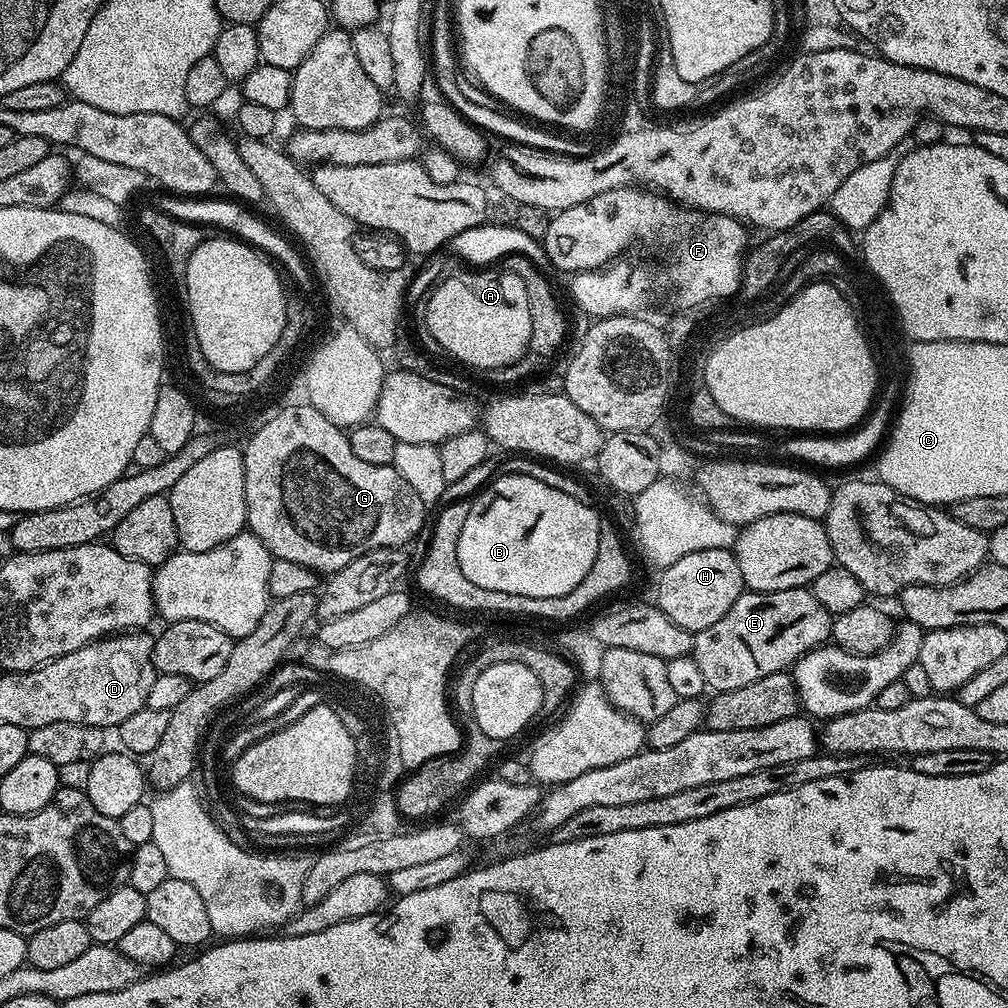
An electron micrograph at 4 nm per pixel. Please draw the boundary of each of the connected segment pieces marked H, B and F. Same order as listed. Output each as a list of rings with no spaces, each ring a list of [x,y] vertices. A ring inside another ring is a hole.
[[[732,548],[694,550],[694,554],[686,554],[663,569],[659,576],[654,597],[656,607],[664,611],[670,622],[678,622],[678,626],[693,634],[706,630],[706,626],[714,626],[746,590]]]
[[[516,470],[509,476],[500,476],[493,484],[488,484],[476,497],[471,497],[468,512],[464,515],[464,529],[458,537],[458,566],[462,566],[462,574],[474,582],[474,586],[482,586],[485,590],[502,590],[502,594],[518,594],[526,598],[558,598],[562,594],[570,594],[590,568],[594,566],[594,558],[598,558],[598,538],[602,517],[591,508],[591,503],[574,498],[570,494],[562,494],[562,490],[554,490],[546,482],[538,482],[538,478],[530,478],[523,470]]]
[[[633,186],[598,194],[598,198],[590,198],[590,202],[582,202],[578,206],[570,206],[555,213],[549,219],[542,245],[550,263],[553,263],[557,270],[561,273],[575,274],[595,272],[597,268],[619,261],[623,257],[620,255],[636,243],[661,244],[668,251],[668,272],[672,275],[673,286],[676,287],[678,305],[683,309],[702,302],[704,296],[727,295],[732,298],[739,293],[741,268],[746,255],[741,245],[750,240],[750,232],[747,231],[749,232],[749,229],[735,216],[701,214],[681,206],[677,201],[669,200],[667,196],[655,190]]]

